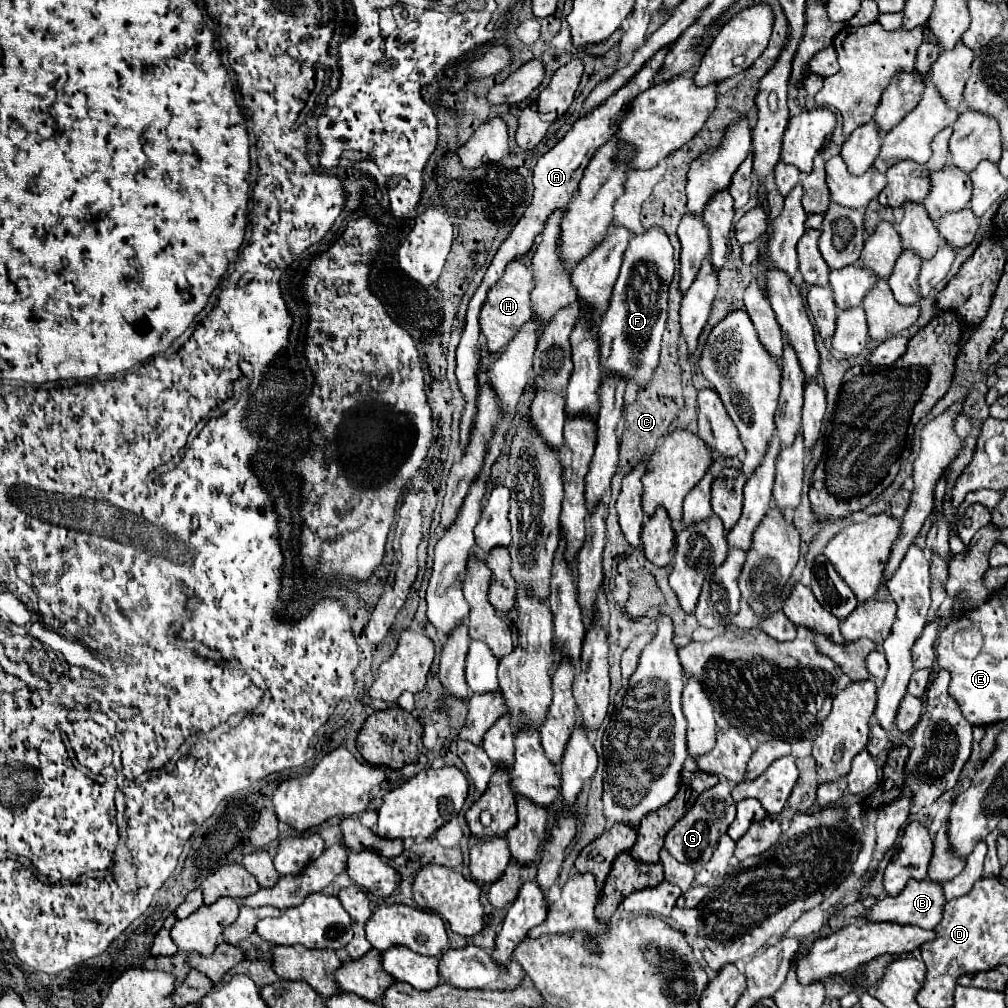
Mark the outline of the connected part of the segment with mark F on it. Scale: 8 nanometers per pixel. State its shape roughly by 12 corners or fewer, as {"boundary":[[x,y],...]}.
{"boundary":[[661,226],[631,238],[597,338],[601,370],[645,384],[673,280]]}

